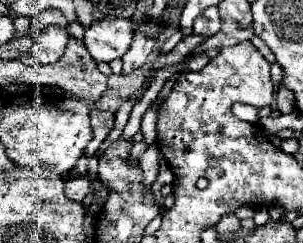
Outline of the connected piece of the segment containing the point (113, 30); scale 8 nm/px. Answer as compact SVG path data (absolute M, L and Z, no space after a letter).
M95 20L89 28L85 28L83 42L89 54L97 62L111 62L115 58L123 58L133 40L133 28L129 28L129 20Z

